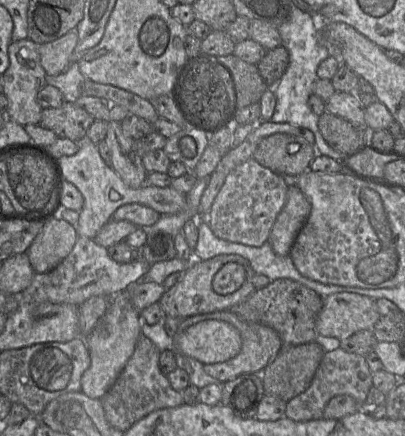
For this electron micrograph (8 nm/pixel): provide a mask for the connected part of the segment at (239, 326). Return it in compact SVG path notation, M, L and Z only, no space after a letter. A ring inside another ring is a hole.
M232 310L213 312L208 320L219 320L233 325L239 331L242 339L241 350L232 359L221 363L204 364L204 371L221 383L225 383L243 374L261 374L284 346L281 337L273 328L267 325L248 322L240 318Z

